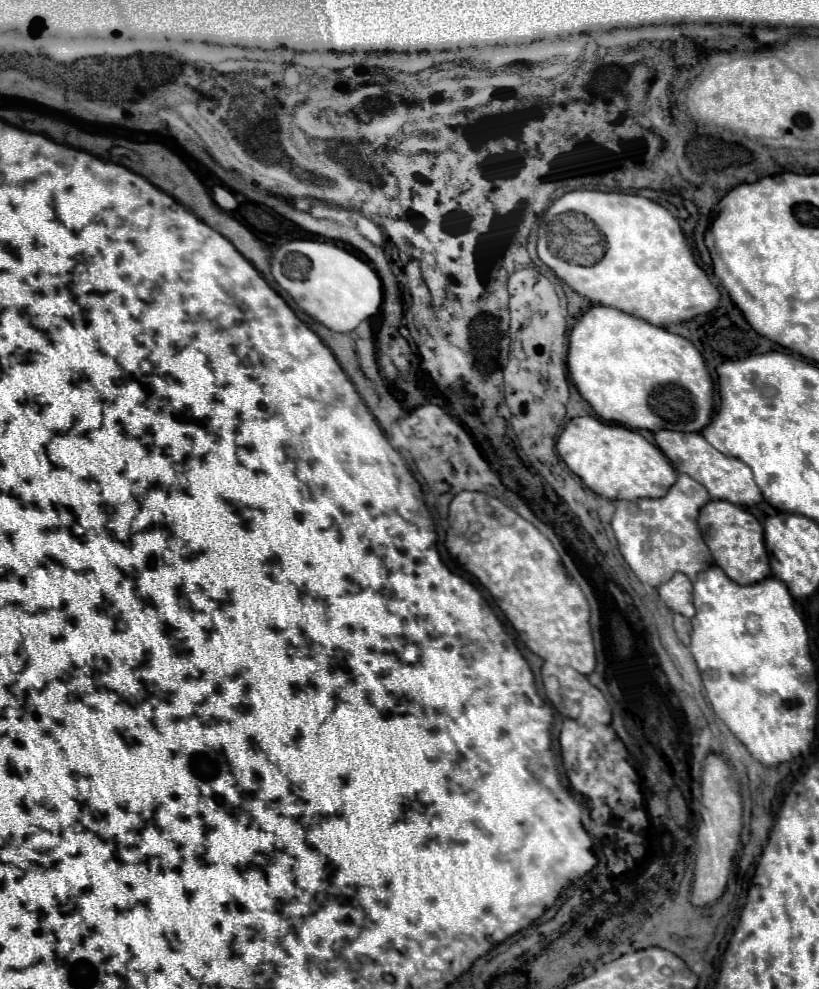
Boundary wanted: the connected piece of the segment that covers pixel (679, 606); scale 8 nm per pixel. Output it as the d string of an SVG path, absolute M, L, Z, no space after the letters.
M676 573L672 579L662 583L658 587L658 593L662 601L674 611L684 617L694 615L694 605L692 605L692 583L684 573Z

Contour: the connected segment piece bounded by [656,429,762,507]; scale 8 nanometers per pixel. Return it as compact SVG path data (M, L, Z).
M658 431L656 433L656 443L662 449L662 453L672 461L674 469L678 473L686 473L698 483L702 483L712 499L724 499L734 505L744 505L752 507L762 501L762 493L756 487L752 469L744 465L740 459L726 457L724 453L716 451L700 433L682 433L682 431Z

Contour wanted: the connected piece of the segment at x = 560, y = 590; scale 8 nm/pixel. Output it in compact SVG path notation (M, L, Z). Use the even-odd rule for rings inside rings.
M460 491L452 503L450 503L450 531L446 539L448 551L470 571L496 599L502 613L508 617L512 627L518 631L520 639L526 643L526 647L542 657L544 661L552 661L558 665L572 665L582 675L590 675L596 667L596 655L594 655L594 643L588 627L590 611L586 595L580 591L578 583L570 579L570 575L564 571L564 565L560 563L560 555L554 553L552 543L536 529L532 523L528 523L524 517L520 517L516 511L504 507L504 503L496 503L498 499L478 493L478 491ZM494 517L518 517L512 525L502 525Z

